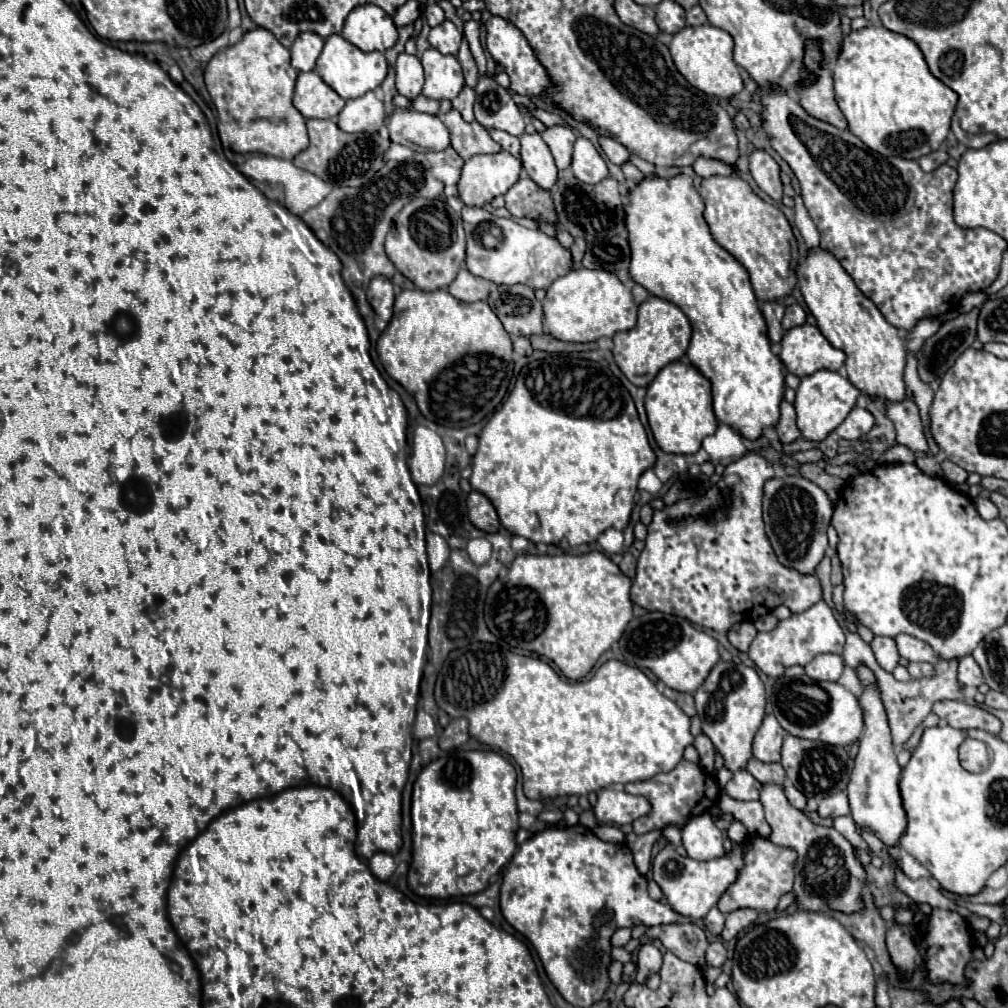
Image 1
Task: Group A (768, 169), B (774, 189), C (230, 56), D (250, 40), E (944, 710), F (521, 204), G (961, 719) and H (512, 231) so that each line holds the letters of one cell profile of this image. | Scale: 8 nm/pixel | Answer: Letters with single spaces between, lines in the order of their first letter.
A B
C D
E G
F
H

